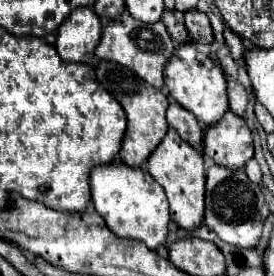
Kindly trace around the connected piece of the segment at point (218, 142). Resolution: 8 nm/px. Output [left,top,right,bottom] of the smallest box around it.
[203,111,253,169]

